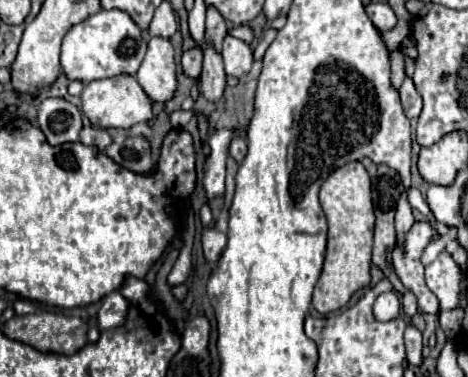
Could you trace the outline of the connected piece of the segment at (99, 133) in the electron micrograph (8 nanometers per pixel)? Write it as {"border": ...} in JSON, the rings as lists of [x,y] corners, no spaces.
{"border":[[[83,127],[81,135],[79,135],[79,141],[83,145],[93,145],[99,151],[105,151],[105,147],[111,145],[109,133],[105,129],[101,129],[101,127]]]}

